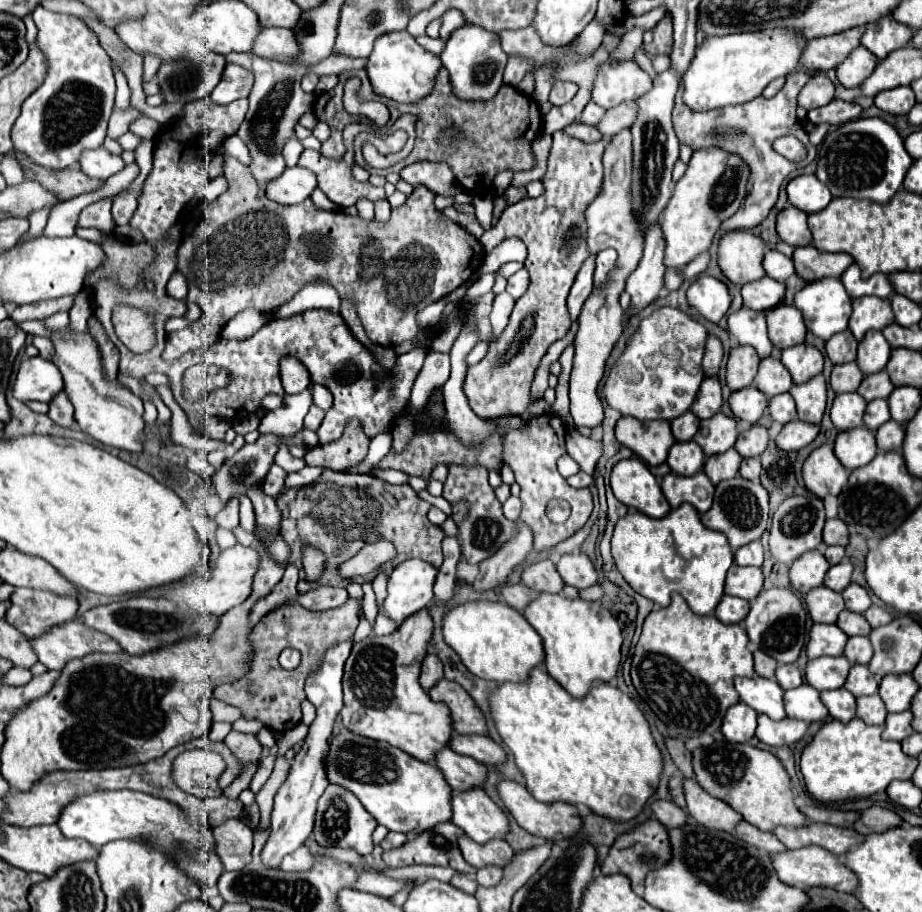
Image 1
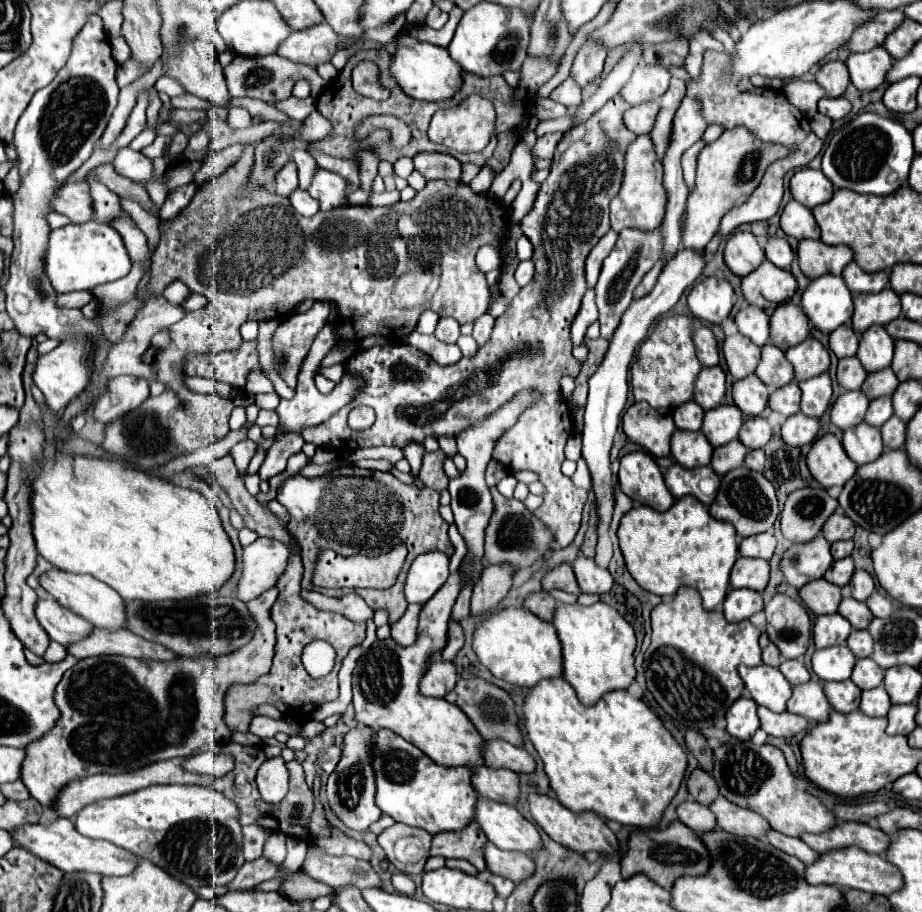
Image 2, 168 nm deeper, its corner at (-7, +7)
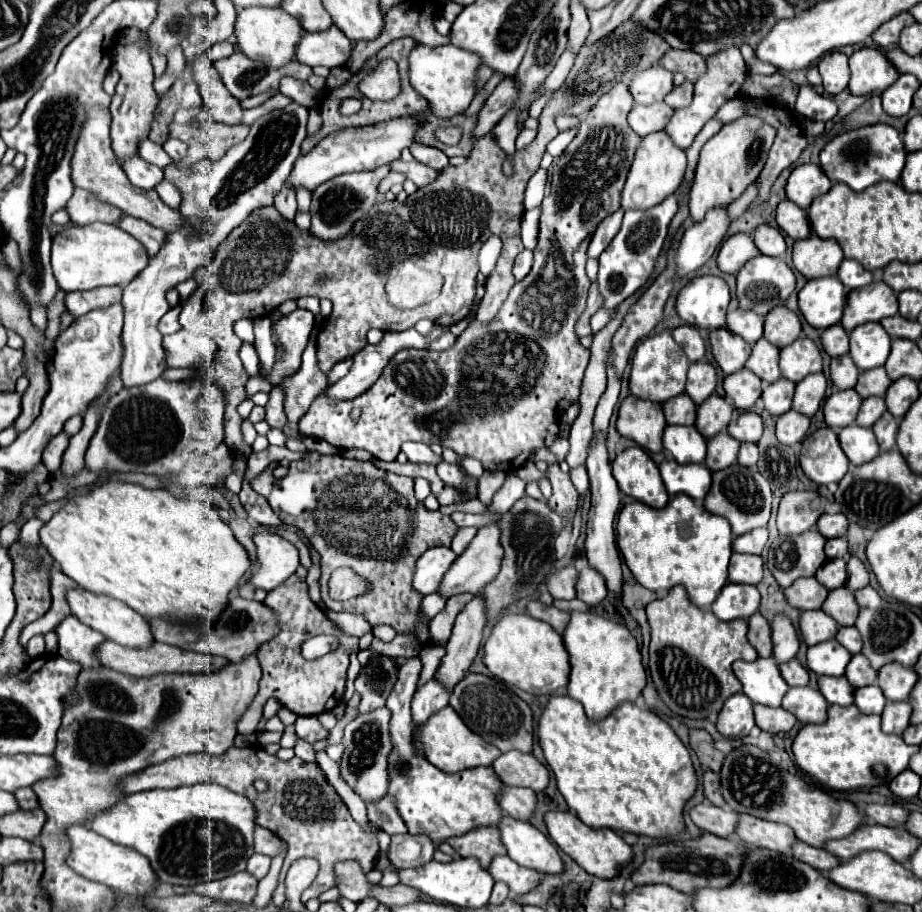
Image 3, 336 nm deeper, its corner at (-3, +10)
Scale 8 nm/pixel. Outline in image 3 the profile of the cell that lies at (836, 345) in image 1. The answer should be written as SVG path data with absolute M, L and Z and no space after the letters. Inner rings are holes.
M834 324L822 332L822 346L830 356L848 354L848 334L840 324Z

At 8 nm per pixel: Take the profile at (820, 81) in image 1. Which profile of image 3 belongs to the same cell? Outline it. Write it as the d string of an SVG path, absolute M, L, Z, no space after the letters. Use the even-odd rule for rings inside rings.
M830 52L822 56L818 62L820 76L824 80L824 90L828 94L838 94L848 86L850 80L850 70L848 70L848 56L844 52Z

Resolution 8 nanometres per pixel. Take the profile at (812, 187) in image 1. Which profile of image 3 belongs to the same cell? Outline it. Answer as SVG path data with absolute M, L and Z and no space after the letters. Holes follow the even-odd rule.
M802 164L792 170L788 184L786 184L786 194L788 194L788 200L792 200L796 206L808 210L812 200L826 194L830 190L830 186L832 186L832 182L820 170L820 166Z

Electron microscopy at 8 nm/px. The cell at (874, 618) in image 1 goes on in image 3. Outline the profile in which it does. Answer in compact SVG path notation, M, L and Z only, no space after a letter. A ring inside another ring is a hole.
M866 586L862 590L856 590L854 596L856 596L856 602L858 602L860 608L878 608L880 602L882 602L880 594L872 586Z

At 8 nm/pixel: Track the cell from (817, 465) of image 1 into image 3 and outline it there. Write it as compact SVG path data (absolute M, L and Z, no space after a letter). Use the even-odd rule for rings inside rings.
M820 428L802 442L800 466L816 484L830 484L844 478L850 462L838 444L836 432L832 428Z

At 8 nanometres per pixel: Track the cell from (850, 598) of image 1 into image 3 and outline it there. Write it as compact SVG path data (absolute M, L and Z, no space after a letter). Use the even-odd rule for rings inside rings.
M850 556L846 570L848 570L848 582L846 582L846 586L852 592L868 586L868 570L864 568L864 564L856 556Z

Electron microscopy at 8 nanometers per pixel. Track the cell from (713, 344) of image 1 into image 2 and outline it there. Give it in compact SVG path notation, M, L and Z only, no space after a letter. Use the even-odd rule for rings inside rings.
M700 327L692 333L692 341L696 347L696 357L700 359L702 367L712 367L718 365L718 345L708 327Z

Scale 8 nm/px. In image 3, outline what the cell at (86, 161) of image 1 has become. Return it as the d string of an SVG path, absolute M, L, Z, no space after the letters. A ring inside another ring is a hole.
M134 156L134 158L124 158L122 162L122 168L128 176L128 180L134 184L134 186L140 186L144 190L150 190L154 188L162 178L164 178L164 172L162 168L154 166L154 164L148 164L142 156Z

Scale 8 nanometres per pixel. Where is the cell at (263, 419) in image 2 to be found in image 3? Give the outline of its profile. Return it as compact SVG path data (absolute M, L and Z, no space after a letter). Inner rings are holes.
M276 386L272 392L270 392L270 400L266 404L266 416L264 420L272 426L272 428L282 428L286 424L286 416L284 416L284 410L282 410L282 388Z

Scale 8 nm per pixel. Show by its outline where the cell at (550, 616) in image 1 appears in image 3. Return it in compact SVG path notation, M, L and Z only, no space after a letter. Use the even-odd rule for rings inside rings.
M592 610L588 612L570 612L568 628L564 628L564 646L570 654L570 682L568 696L578 700L588 718L602 720L618 704L626 700L636 700L646 684L646 672L640 660L636 638L622 624L608 620Z

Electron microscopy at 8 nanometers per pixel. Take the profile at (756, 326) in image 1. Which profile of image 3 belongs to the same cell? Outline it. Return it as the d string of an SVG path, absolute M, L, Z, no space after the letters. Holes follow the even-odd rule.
M732 310L728 312L728 324L726 328L738 336L742 336L746 342L754 344L762 338L762 322L764 318L756 314L754 310Z

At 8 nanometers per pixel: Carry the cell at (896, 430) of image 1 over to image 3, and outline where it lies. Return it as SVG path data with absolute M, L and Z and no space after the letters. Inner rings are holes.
M884 412L882 418L872 426L876 440L880 444L880 450L892 450L896 446L896 434L898 434L898 420Z

